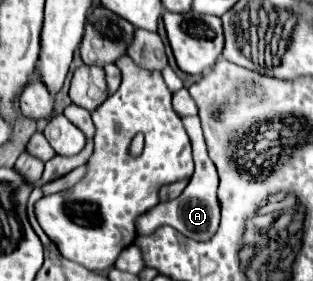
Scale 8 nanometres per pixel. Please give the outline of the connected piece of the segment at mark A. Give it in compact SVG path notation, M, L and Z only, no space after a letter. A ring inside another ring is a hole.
M166 67L162 71L164 75L164 81L168 85L168 89L174 93L174 99L172 99L172 105L176 107L176 113L182 115L182 123L184 123L184 129L190 138L192 153L194 153L194 163L196 163L196 169L190 177L190 183L186 185L186 189L182 191L180 197L172 199L172 201L166 201L166 203L158 203L154 209L150 209L148 213L144 213L140 219L136 219L136 227L160 227L160 225L170 225L174 229L178 229L180 233L184 233L186 237L190 239L196 239L196 241L206 241L210 239L216 229L218 229L218 221L220 221L220 207L218 207L218 199L216 199L216 187L218 187L218 173L216 173L216 167L214 163L210 161L208 157L208 151L202 131L202 125L200 117L196 115L198 113L198 107L194 103L194 99L190 97L188 89L182 89L182 81L180 77L170 69Z

